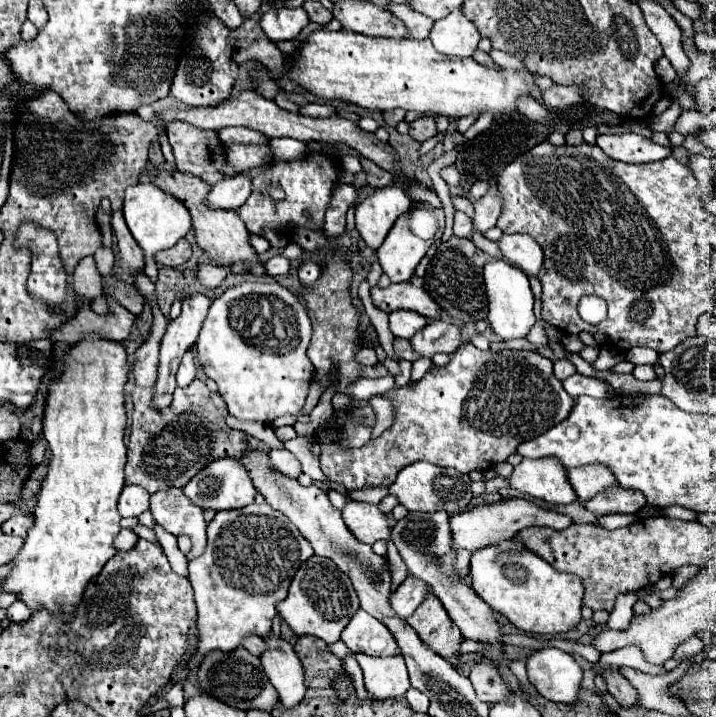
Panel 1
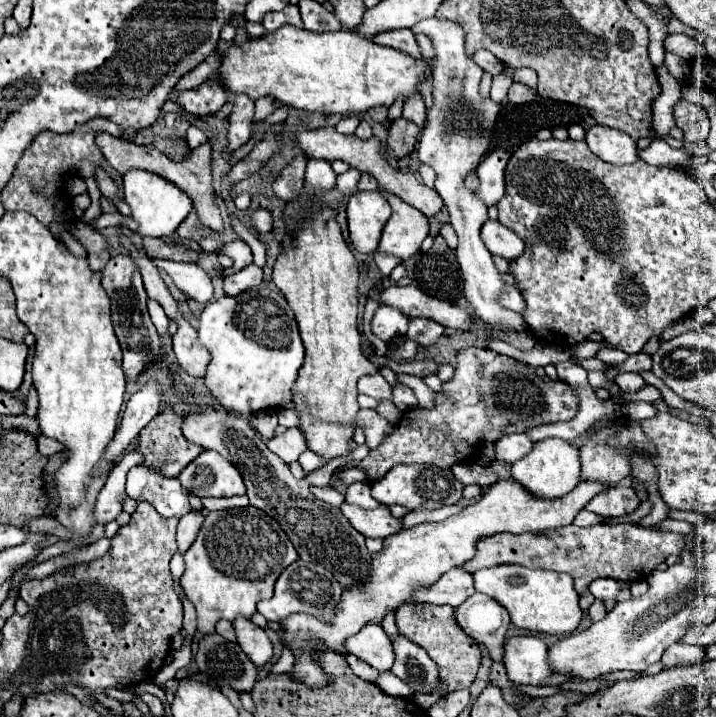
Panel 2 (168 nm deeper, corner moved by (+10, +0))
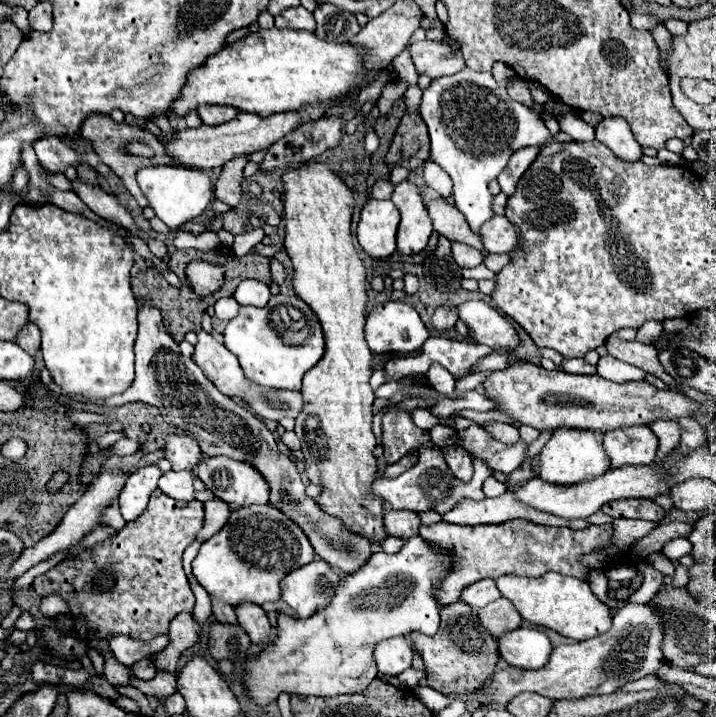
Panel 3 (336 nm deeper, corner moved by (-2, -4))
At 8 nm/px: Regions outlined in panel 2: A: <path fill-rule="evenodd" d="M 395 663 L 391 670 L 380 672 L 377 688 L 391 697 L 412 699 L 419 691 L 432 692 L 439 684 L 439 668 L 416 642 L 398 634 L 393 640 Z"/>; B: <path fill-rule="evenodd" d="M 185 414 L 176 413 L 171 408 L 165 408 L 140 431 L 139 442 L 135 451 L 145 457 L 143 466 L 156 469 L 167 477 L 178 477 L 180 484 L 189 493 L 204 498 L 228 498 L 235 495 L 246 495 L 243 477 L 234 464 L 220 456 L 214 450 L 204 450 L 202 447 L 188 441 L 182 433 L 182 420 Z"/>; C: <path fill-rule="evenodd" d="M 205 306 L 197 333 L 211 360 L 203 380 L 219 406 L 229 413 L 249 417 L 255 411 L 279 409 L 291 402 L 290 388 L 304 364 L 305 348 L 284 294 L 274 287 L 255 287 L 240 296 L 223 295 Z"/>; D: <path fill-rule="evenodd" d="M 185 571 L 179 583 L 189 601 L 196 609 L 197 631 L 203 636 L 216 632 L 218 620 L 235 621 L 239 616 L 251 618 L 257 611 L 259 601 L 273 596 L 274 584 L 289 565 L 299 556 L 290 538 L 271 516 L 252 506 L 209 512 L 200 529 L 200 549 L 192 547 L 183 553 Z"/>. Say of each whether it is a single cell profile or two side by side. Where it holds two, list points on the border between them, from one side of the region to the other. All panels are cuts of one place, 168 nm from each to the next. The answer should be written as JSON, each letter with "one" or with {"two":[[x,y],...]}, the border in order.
{"A":{"two":[[391,670],[393,674],[403,680],[415,692]]},"B":{"two":[[205,450],[193,459],[178,476]]},"C":"one","D":"one"}

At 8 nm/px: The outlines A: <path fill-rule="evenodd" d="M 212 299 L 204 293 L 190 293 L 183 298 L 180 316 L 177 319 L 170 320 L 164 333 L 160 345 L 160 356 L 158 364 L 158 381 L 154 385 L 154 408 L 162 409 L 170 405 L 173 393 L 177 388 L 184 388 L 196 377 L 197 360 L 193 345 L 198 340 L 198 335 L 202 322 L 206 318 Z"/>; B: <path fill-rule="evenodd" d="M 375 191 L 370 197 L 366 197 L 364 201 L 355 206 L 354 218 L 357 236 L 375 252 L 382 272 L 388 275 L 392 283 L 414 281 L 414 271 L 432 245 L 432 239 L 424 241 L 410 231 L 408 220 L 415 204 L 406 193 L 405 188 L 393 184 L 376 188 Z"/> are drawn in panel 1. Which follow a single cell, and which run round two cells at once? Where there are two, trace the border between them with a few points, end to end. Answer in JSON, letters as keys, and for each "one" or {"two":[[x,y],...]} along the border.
{"A":{"two":[[192,348],[181,357],[178,363],[174,375],[177,387]]},"B":{"two":[[409,212],[404,212],[393,223],[381,245],[373,250]]}}

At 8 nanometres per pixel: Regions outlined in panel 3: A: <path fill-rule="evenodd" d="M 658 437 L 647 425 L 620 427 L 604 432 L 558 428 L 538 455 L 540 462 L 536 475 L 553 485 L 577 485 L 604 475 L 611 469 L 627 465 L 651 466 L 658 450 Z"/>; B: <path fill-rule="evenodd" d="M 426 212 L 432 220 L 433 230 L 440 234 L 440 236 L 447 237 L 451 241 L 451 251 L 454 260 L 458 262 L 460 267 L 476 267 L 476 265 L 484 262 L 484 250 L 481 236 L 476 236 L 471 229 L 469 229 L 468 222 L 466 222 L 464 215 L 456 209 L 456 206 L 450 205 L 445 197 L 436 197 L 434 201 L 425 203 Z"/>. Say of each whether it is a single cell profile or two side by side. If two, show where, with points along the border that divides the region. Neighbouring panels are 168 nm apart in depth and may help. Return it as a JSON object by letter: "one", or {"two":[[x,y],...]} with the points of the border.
{"A":{"two":[[603,434],[600,445],[608,459],[609,467]]},"B":{"two":[[451,241],[460,240],[482,250]]}}

